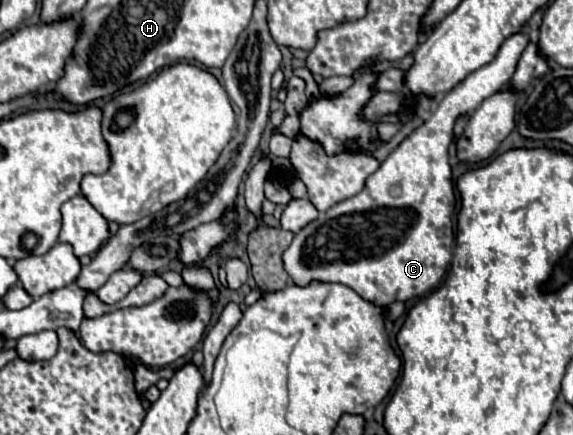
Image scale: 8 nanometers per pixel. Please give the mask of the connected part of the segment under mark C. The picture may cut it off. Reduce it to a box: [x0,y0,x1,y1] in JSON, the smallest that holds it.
[284,30,530,308]

